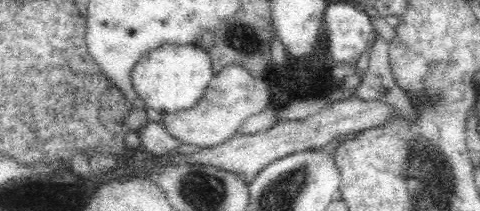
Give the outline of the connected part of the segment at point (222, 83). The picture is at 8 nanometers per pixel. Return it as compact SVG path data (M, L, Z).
M224 65L208 81L209 85L203 90L199 101L187 109L177 109L168 113L165 111L151 113L170 137L185 143L185 145L197 145L199 148L211 148L231 137L237 131L239 123L261 111L269 105L269 88L263 78L249 75L247 70L240 65Z

